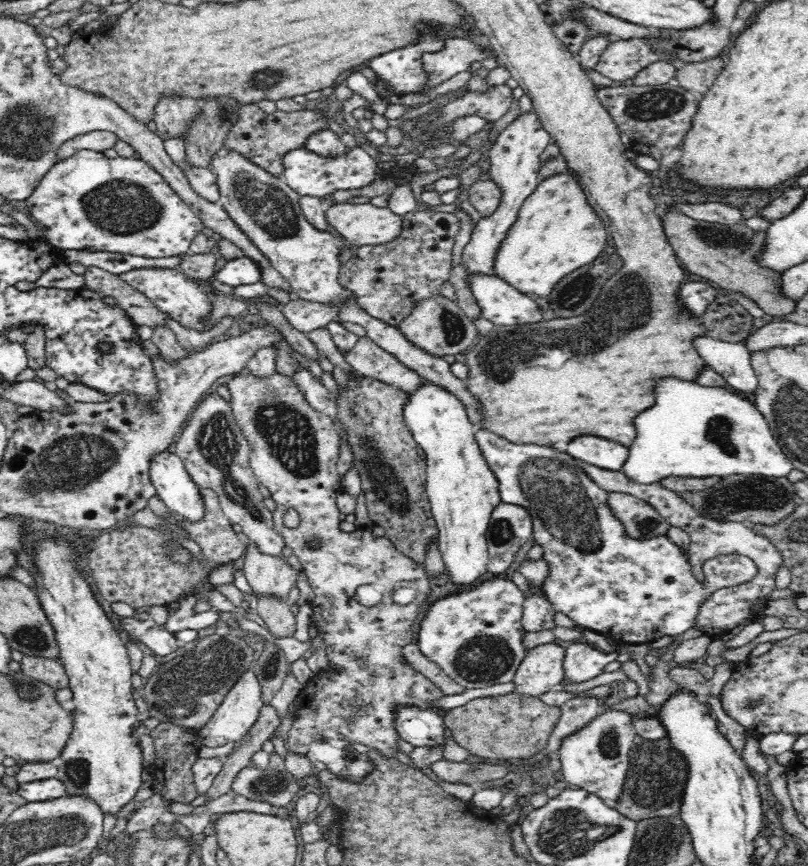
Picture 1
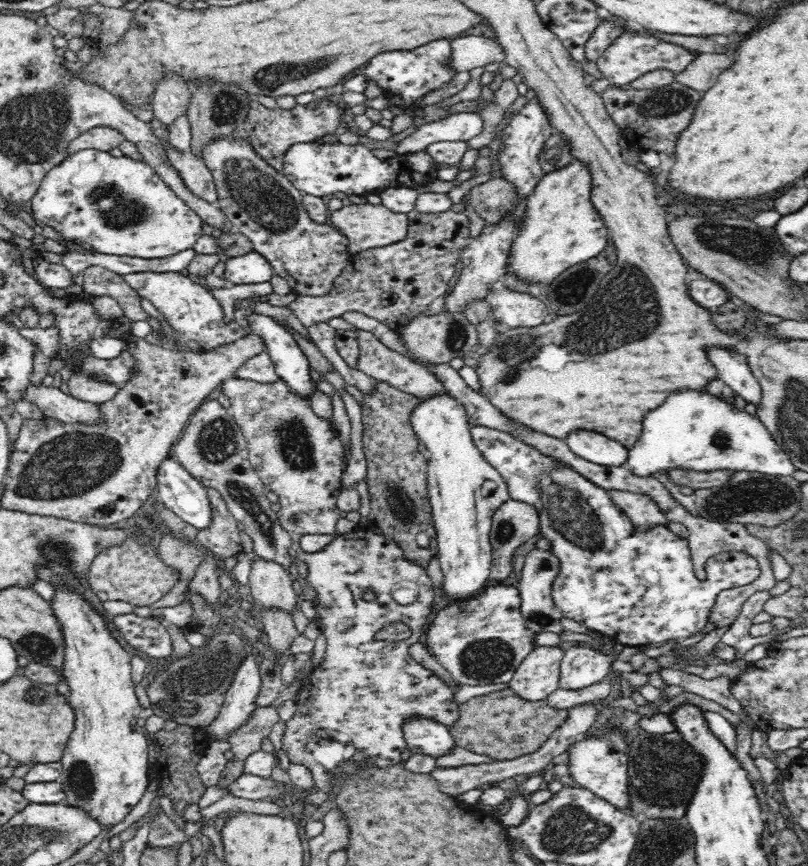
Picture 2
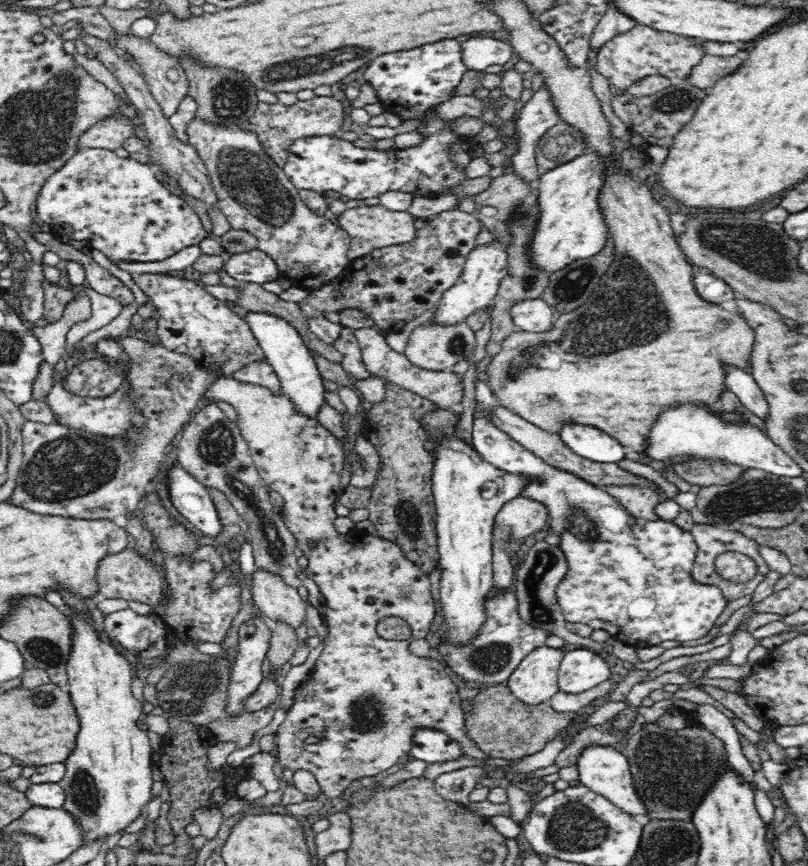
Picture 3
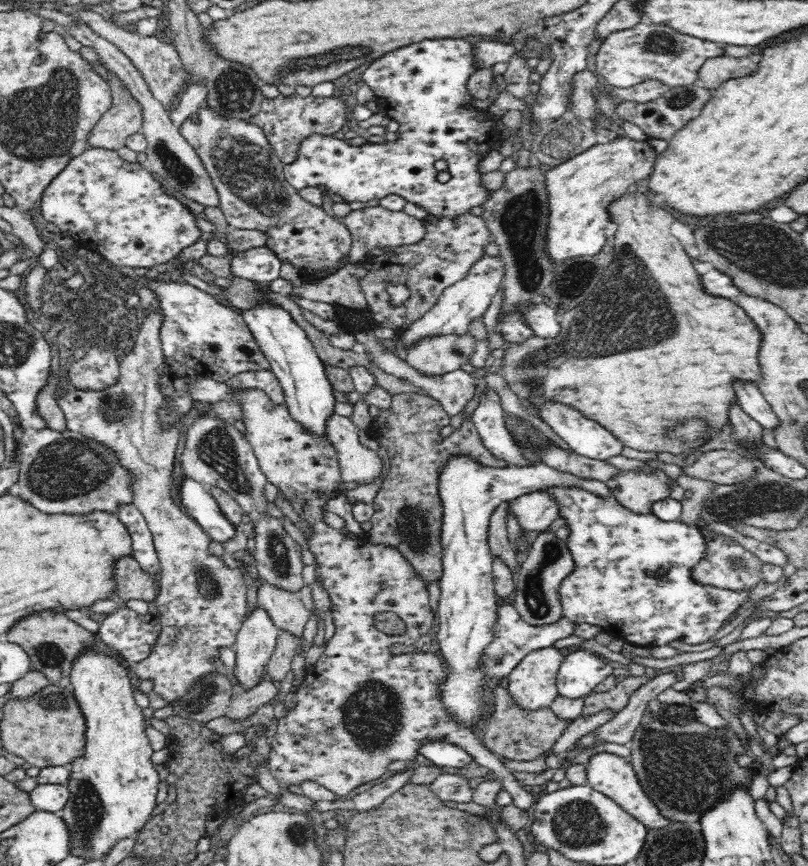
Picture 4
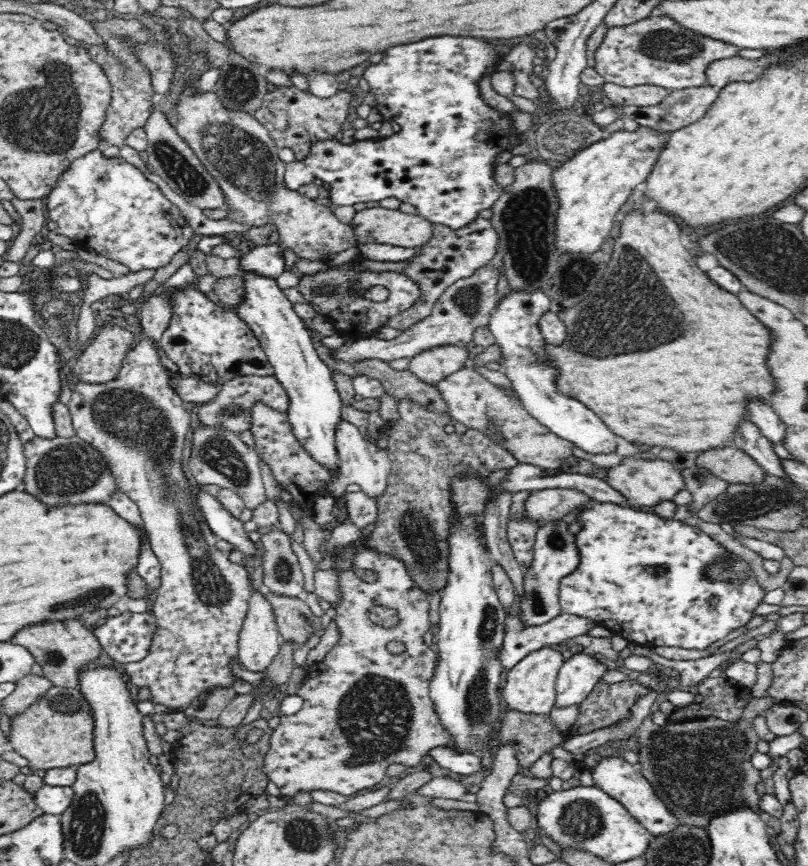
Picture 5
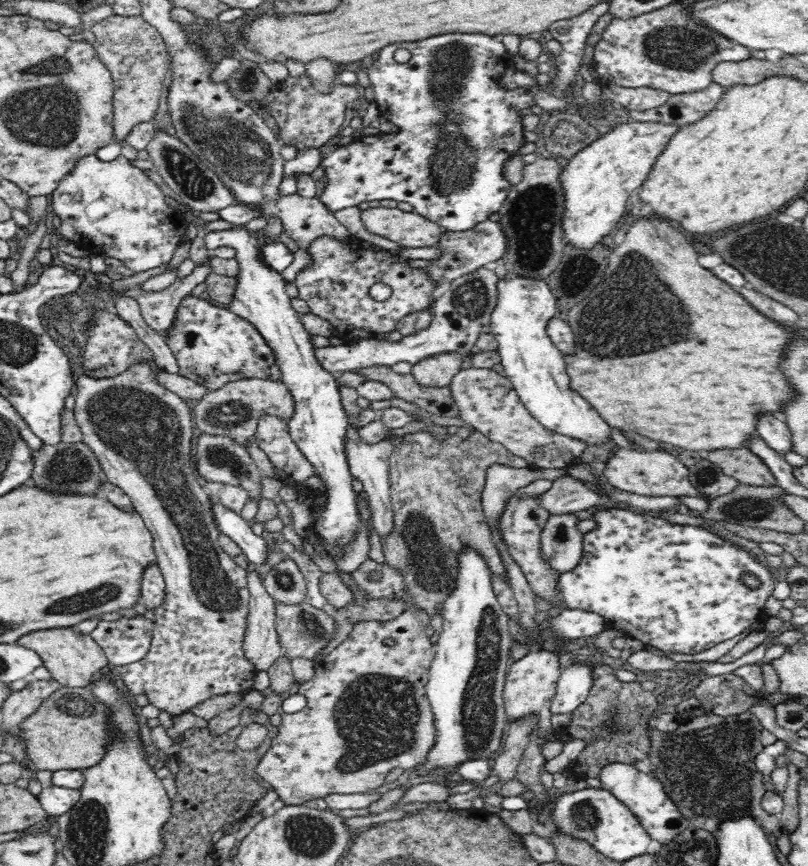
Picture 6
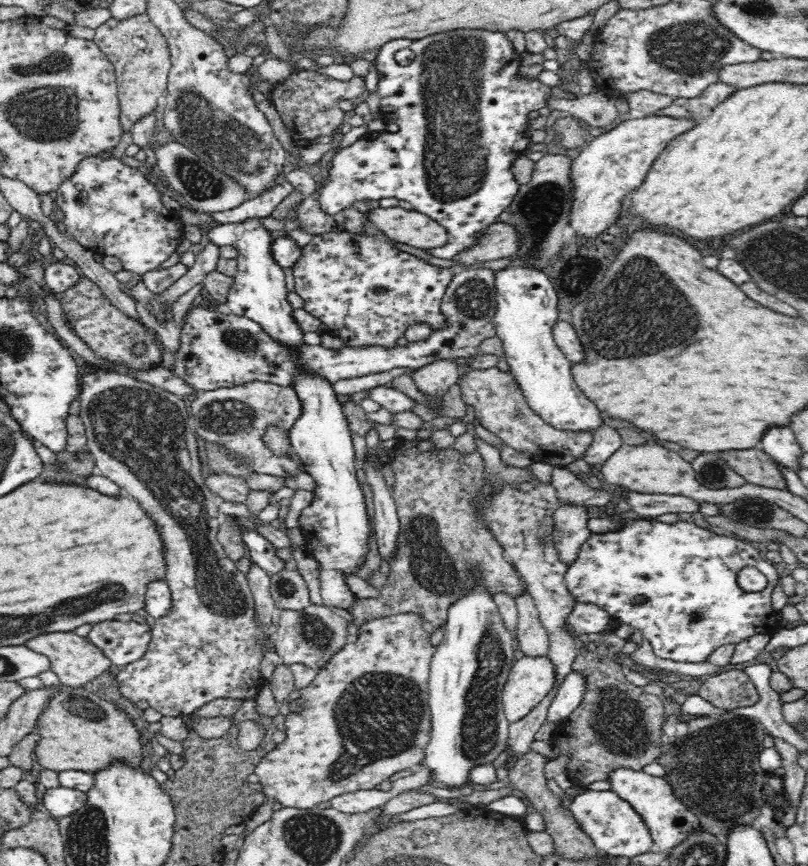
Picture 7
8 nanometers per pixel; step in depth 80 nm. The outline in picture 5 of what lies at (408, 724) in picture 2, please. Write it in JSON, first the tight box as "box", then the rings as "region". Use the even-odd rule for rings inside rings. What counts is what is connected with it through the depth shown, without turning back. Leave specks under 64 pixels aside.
{"box":[428,745,480,777],"region":[[[449,745],[430,748],[428,756],[438,762],[442,768],[448,768],[459,777],[480,770],[480,760],[474,753],[450,748]]]}

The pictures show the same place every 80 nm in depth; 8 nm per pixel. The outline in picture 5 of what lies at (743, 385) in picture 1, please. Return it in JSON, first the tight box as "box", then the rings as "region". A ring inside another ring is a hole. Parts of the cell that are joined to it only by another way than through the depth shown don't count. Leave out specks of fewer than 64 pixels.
{"box":[748,398,786,445],"region":[[[752,398],[752,402],[748,402],[748,418],[758,426],[770,442],[782,445],[782,440],[786,436],[784,422],[766,402]]]}

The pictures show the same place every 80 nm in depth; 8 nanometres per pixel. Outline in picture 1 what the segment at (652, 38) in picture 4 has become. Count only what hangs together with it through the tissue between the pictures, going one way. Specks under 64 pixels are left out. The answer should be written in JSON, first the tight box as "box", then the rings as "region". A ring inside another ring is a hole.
{"box":[595,38,682,83],"region":[[[640,38],[612,40],[602,52],[602,57],[595,70],[603,77],[619,83],[630,78],[634,79],[640,70],[659,61],[676,66],[682,65],[678,63],[676,56],[665,56],[664,53],[652,51],[649,43]]]}

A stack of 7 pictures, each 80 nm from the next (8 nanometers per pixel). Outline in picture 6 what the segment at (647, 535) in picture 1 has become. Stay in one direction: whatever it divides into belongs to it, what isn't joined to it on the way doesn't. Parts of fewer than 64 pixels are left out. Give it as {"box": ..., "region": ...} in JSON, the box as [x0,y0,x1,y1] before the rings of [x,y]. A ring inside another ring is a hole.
{"box":[603,448,699,496],"region":[[[668,448],[642,452],[636,452],[633,449],[619,449],[613,457],[607,460],[603,472],[603,482],[608,486],[637,496],[699,496],[696,488],[690,483],[688,468],[676,459],[674,450]]]}

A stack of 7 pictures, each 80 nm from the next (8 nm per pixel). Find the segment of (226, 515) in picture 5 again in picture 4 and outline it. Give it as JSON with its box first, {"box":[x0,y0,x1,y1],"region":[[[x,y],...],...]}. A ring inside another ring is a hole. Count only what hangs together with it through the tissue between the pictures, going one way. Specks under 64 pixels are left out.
{"box":[178,477,234,543],"region":[[[185,477],[178,489],[181,508],[206,531],[211,540],[223,543],[234,537],[234,525],[224,517],[216,500],[207,492],[206,486]]]}

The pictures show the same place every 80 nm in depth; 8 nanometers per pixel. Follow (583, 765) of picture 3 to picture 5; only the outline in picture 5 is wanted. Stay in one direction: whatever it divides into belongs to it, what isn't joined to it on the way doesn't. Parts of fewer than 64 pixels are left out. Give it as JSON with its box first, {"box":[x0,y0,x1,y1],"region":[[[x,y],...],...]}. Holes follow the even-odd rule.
{"box":[590,757,681,834],"region":[[[603,757],[590,772],[594,786],[600,787],[606,794],[612,795],[612,798],[624,805],[624,808],[651,834],[666,834],[681,824],[658,799],[652,785],[642,777],[638,765],[628,764],[621,757]]]}

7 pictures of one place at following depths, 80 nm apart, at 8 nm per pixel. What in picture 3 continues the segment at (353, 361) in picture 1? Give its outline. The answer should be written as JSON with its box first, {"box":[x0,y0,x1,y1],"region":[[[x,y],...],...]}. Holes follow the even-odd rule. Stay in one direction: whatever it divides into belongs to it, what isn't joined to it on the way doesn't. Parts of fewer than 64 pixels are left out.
{"box":[357,328,463,408],"region":[[[361,328],[357,334],[361,345],[362,361],[364,361],[366,370],[370,372],[370,376],[394,383],[432,403],[439,404],[442,408],[459,407],[463,393],[462,383],[460,383],[460,380],[463,379],[462,374],[456,374],[451,370],[426,370],[412,364],[404,353],[398,353],[391,349],[384,336],[376,332],[375,328]]]}

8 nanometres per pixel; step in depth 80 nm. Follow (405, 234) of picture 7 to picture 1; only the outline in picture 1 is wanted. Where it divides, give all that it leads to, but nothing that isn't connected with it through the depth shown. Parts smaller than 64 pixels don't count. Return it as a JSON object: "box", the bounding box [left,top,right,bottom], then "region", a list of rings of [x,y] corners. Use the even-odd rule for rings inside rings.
{"box":[324,203,402,247],"region":[[[334,203],[324,211],[324,217],[349,247],[384,244],[394,240],[402,230],[401,215],[372,203]]]}

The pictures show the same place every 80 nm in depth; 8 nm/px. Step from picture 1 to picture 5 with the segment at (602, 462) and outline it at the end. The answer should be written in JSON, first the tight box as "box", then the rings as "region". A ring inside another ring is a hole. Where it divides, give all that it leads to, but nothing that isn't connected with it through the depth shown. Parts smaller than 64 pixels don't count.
{"box":[489,290,618,454],"region":[[[543,290],[535,291],[511,291],[506,299],[497,304],[496,310],[491,312],[489,329],[492,331],[494,337],[496,337],[497,344],[500,345],[501,352],[505,356],[507,377],[512,381],[513,388],[519,394],[519,400],[523,407],[546,428],[552,431],[554,434],[560,436],[566,441],[572,442],[573,446],[580,448],[588,454],[610,454],[616,452],[616,445],[618,442],[618,436],[616,436],[605,424],[594,414],[594,411],[590,411],[586,405],[583,405],[580,401],[566,397],[558,391],[556,391],[556,385],[554,385],[554,378],[556,378],[556,369],[552,365],[542,365],[546,358],[546,351],[544,351],[544,337],[538,329],[538,318],[550,308],[550,300],[548,296],[544,294]]]}

